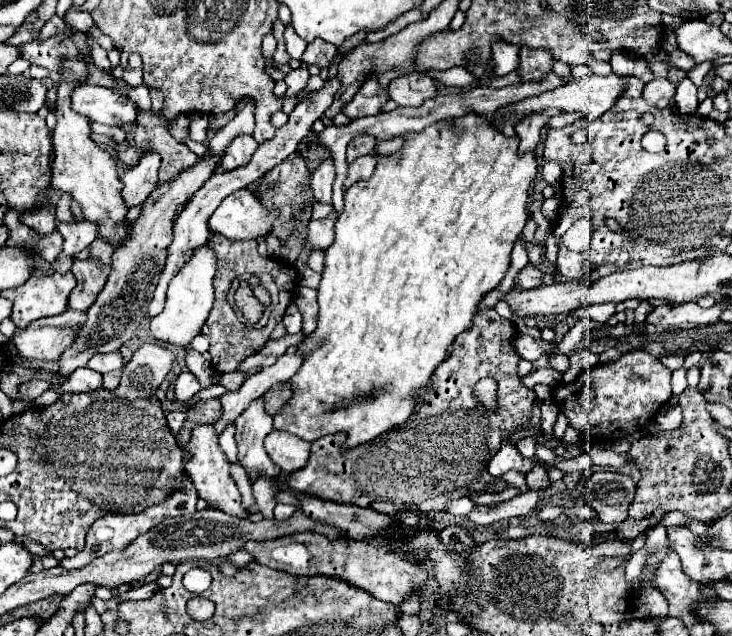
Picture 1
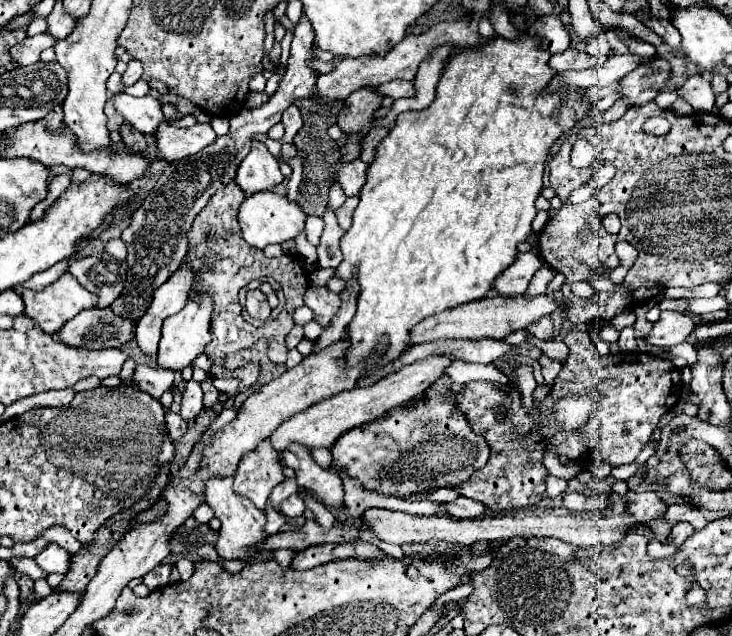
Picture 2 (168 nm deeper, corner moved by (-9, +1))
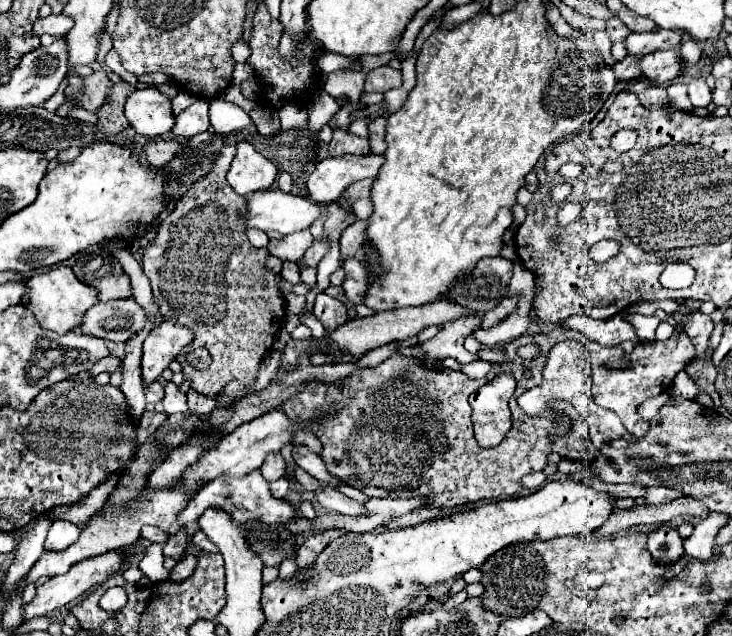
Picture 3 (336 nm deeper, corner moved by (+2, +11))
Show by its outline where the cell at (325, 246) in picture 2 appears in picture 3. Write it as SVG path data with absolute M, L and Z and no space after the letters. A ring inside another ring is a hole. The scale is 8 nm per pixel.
M324 236L320 242L314 242L314 244L306 250L306 254L300 258L298 266L300 266L300 268L302 268L302 266L316 268L316 266L318 266L318 262L322 260L322 256L326 254L326 250L328 250L328 240L326 240L326 236Z

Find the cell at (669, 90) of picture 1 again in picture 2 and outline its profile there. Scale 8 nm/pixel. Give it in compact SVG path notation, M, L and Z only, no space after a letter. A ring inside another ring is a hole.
M689 76L689 84L675 90L679 98L687 100L697 112L711 112L715 106L715 94L705 76Z

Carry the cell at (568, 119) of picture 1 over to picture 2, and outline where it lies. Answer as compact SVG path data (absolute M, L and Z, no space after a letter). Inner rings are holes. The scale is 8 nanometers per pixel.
M617 100L605 114L603 114L603 124L609 124L609 122L615 122L615 120L619 120L623 114L625 114L625 110L627 110L629 106L627 106L627 102L625 100Z

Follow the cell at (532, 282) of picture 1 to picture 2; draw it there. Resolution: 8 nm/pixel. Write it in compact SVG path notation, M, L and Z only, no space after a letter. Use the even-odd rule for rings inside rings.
M533 248L531 252L517 254L515 262L495 280L495 290L501 296L519 296L519 294L525 294L533 274L541 266L543 266L543 260L539 258L537 248Z

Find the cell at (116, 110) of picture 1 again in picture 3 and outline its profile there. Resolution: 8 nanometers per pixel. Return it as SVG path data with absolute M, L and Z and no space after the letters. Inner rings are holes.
M148 86L144 90L134 90L126 102L126 118L130 126L142 134L142 136L162 136L172 130L172 124L176 122L176 116L172 114L172 102L166 94L162 94L156 86Z

